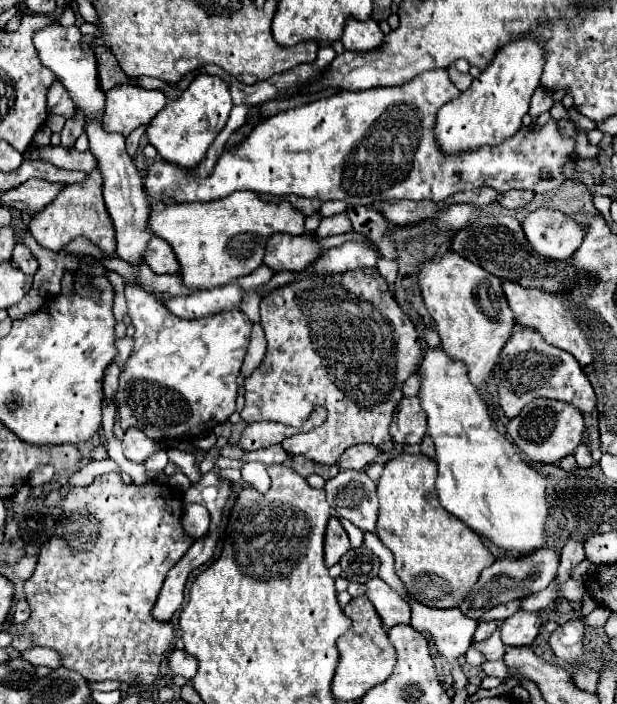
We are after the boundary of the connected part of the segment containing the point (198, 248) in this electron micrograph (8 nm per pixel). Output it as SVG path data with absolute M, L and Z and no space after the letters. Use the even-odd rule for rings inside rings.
M235 191L211 203L155 205L151 207L149 229L173 247L185 285L191 289L211 289L255 271L273 233L303 235L305 215L289 201L263 201L253 191Z

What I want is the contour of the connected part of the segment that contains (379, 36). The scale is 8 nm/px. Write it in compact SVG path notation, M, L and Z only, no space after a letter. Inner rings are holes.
M349 19L345 25L345 33L343 33L341 41L343 41L347 51L369 53L369 51L377 51L383 47L385 35L379 29L377 21L373 21L373 19L367 19L367 21Z

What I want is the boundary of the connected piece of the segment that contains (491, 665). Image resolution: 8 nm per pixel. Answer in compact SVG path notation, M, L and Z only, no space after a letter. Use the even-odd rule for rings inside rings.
M499 659L499 661L485 661L481 665L481 669L483 669L485 675L499 677L499 679L505 679L505 675L507 675L507 665L505 665L503 659Z

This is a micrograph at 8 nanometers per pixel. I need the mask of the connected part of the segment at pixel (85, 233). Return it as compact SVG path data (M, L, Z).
M97 169L87 173L87 177L81 183L67 183L47 207L31 215L29 231L35 237L35 241L45 249L61 251L75 237L87 237L105 255L113 255L115 253L115 229L113 229L111 217L107 213L107 207L101 195L101 187L103 187L103 177Z

